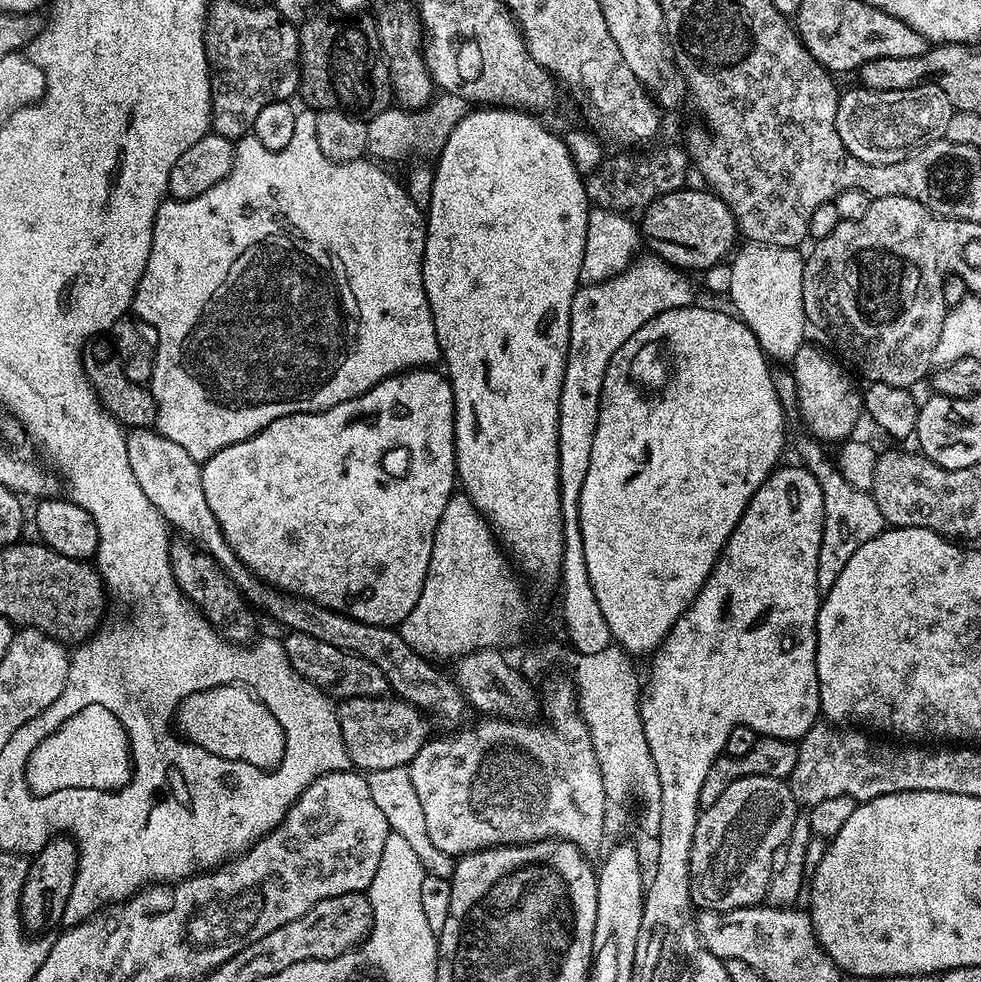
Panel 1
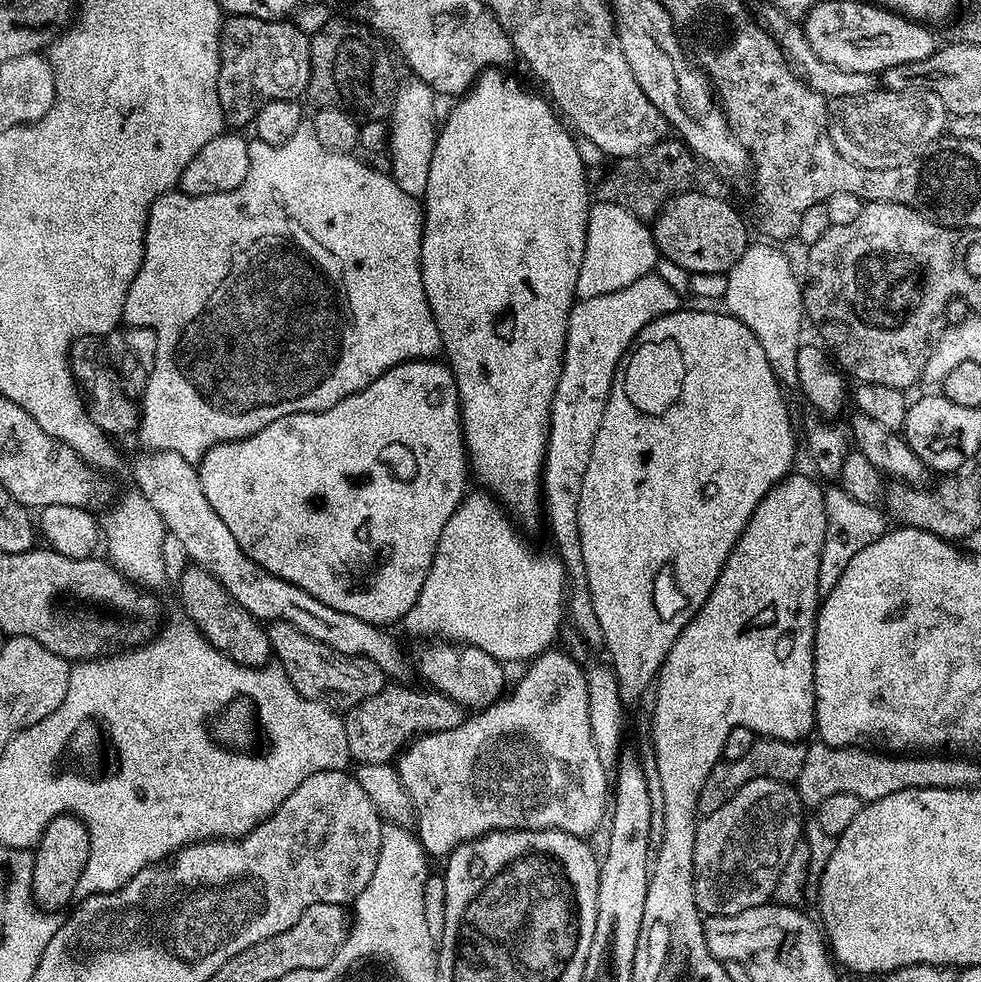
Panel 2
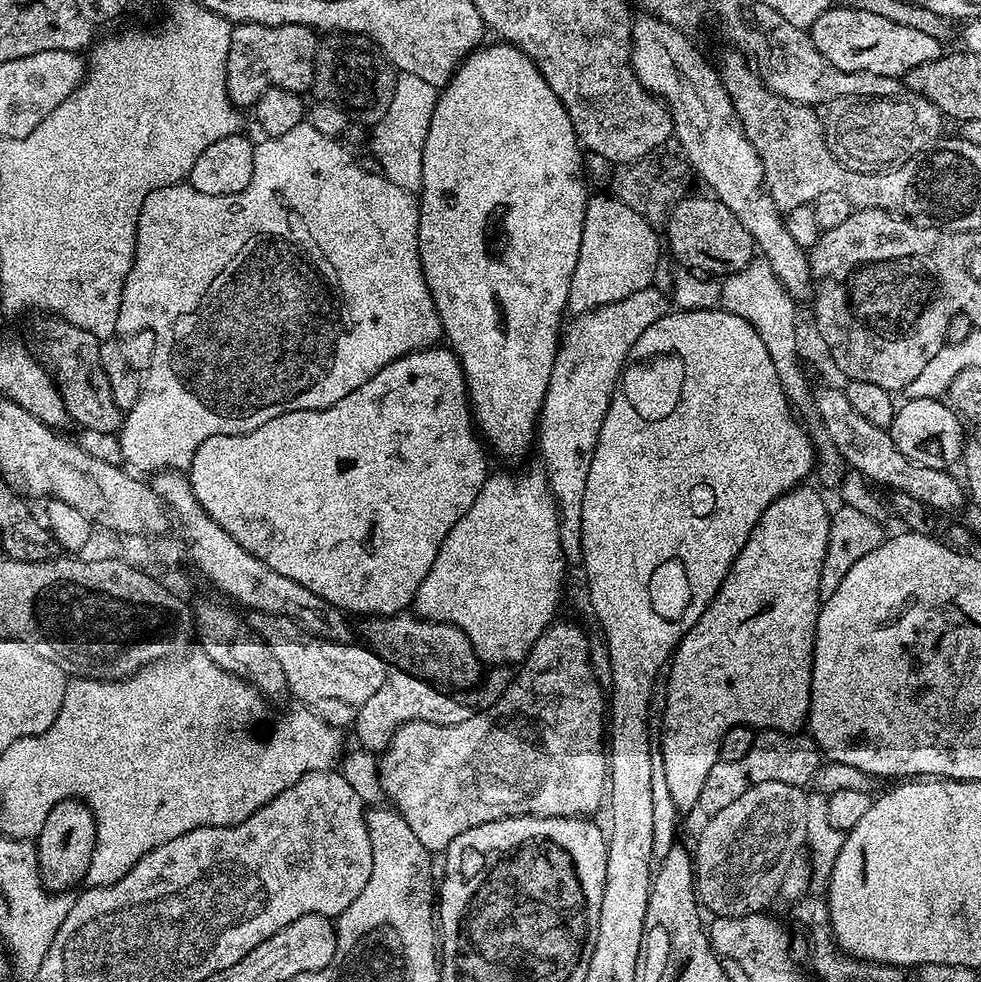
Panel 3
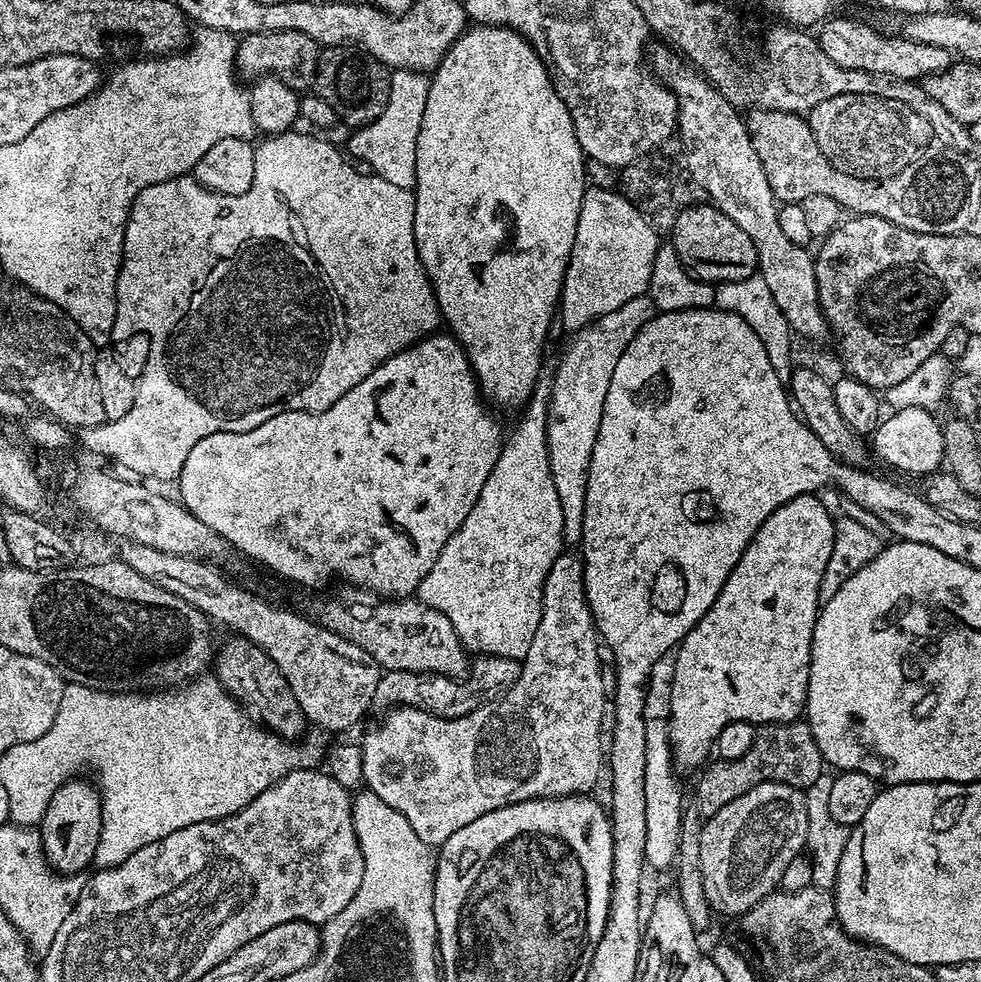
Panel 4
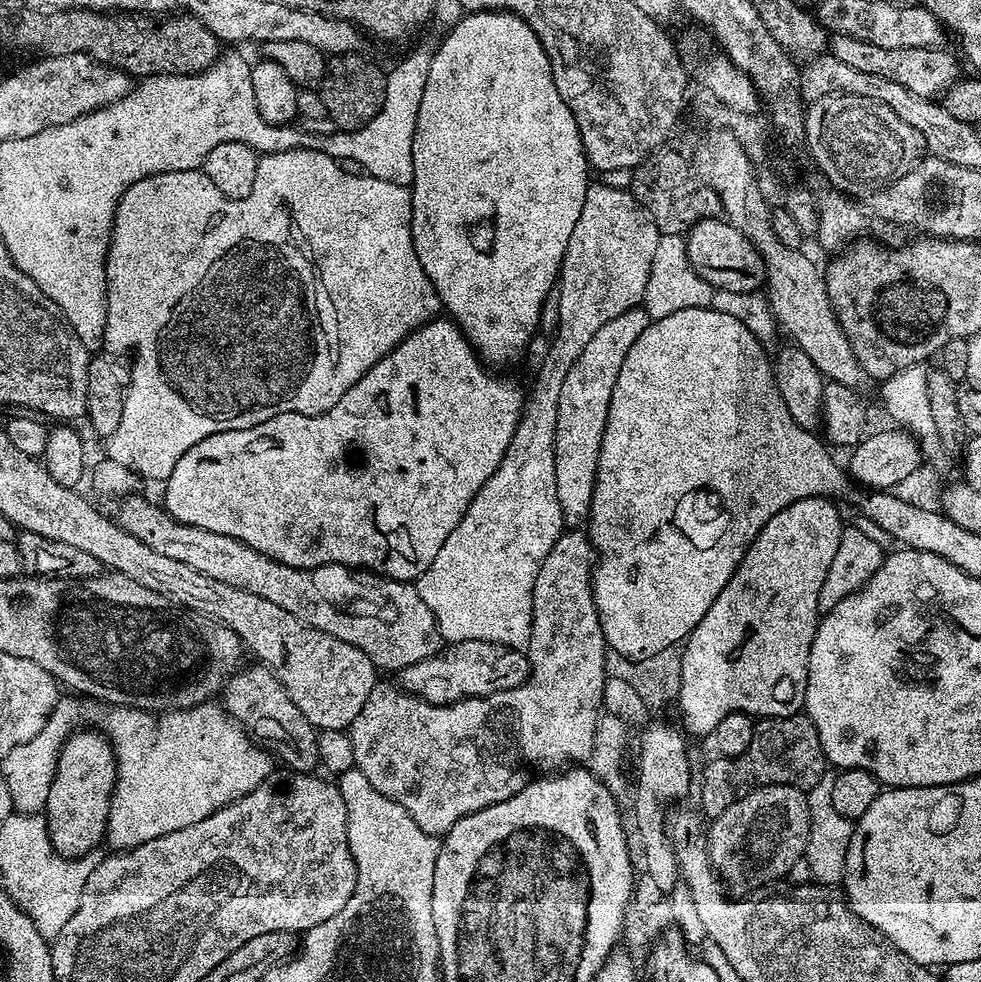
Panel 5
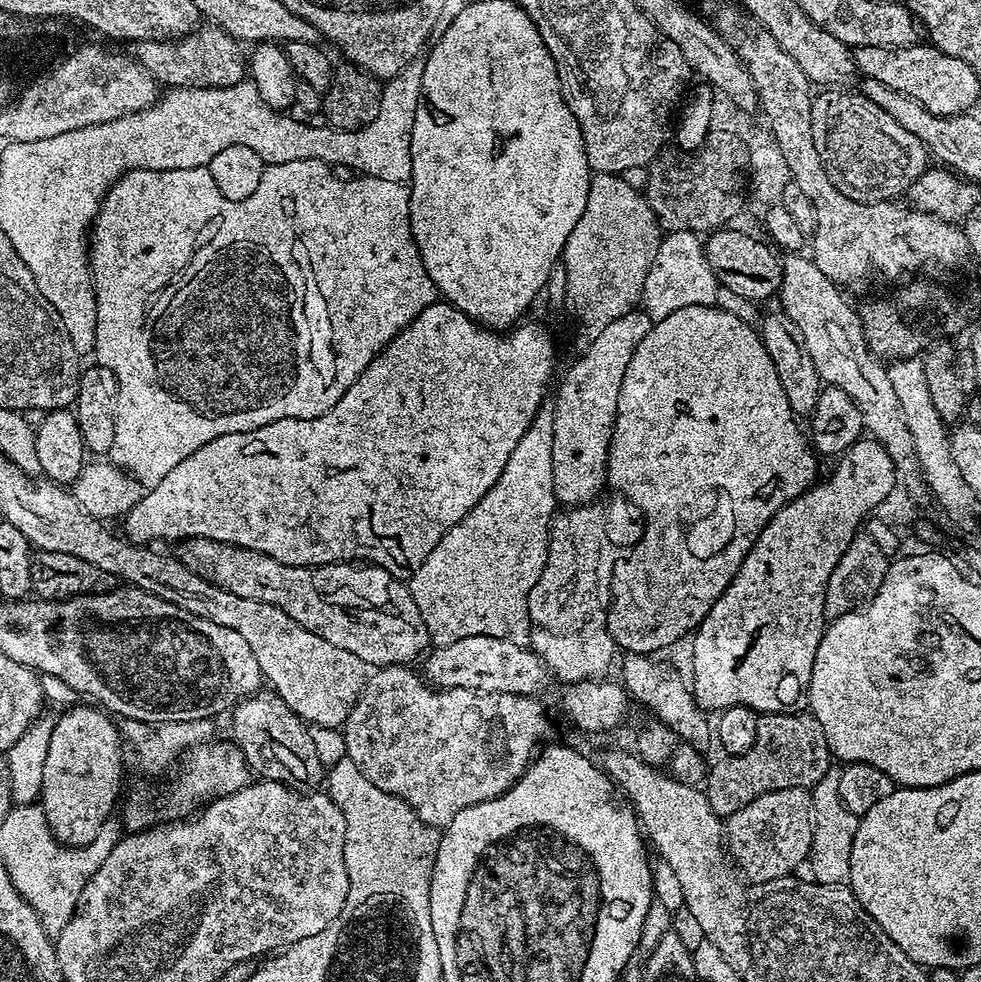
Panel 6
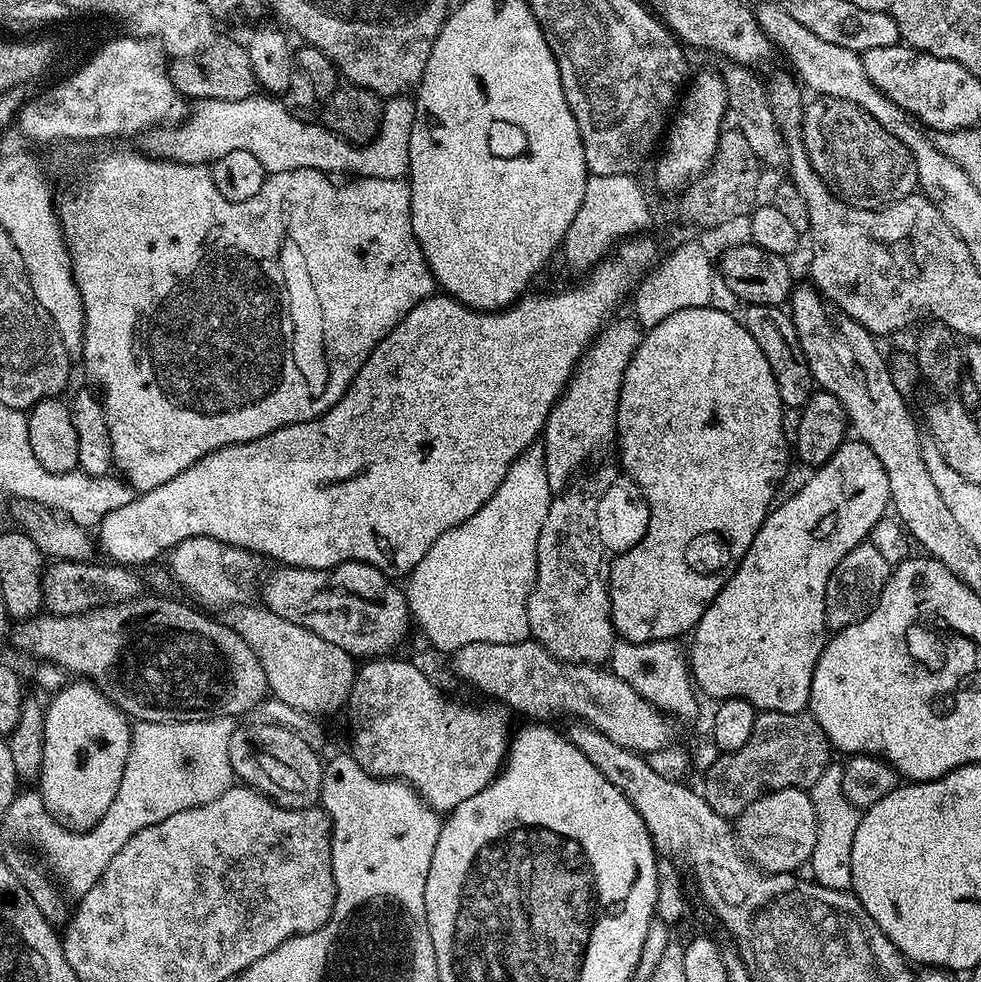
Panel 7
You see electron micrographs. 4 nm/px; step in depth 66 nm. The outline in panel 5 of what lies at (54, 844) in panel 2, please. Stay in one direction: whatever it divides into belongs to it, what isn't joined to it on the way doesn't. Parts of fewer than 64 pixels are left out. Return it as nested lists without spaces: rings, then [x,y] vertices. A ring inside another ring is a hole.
[[[92,734],[69,737],[61,753],[42,812],[48,821],[52,850],[65,860],[75,862],[82,856],[95,853],[95,848],[105,843],[108,806],[114,783],[114,764],[110,757],[111,745]]]

